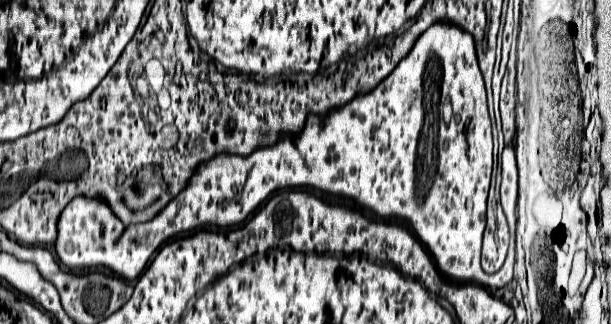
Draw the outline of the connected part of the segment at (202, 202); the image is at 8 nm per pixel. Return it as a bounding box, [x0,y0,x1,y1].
[55,24,515,288]

